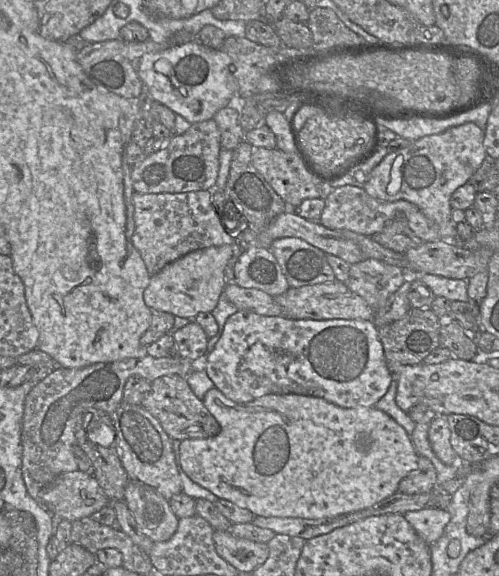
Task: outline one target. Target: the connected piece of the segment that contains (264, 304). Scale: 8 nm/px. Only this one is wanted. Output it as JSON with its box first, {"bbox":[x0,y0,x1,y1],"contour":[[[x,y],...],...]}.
{"bbox":[223,282,283,316],"contour":[[[229,282],[223,294],[238,310],[252,311],[264,316],[283,315],[283,310],[274,297],[260,289],[244,288]]]}

